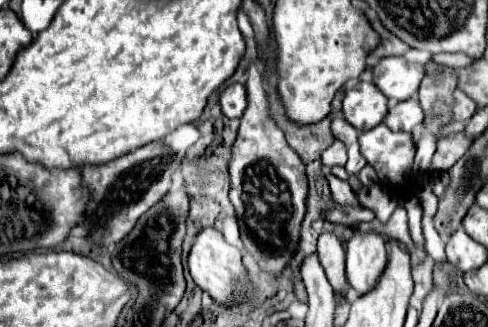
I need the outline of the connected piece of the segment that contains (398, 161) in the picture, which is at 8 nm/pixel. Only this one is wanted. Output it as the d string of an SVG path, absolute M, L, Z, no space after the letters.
M379 124L361 132L359 146L363 158L375 168L381 184L399 186L405 182L415 156L411 134L391 132L387 126Z

